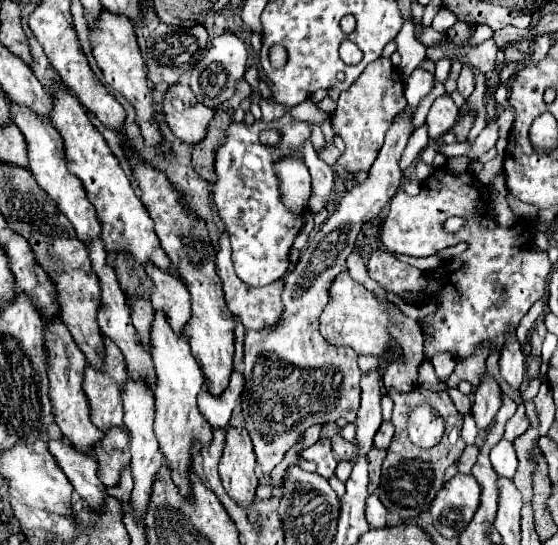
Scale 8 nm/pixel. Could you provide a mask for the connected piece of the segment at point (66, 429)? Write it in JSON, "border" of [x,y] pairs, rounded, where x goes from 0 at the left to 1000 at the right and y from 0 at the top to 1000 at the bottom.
{"border":[[[95,580],[91,591],[81,591],[81,650],[84,650],[84,686],[88,686],[88,712],[91,712],[91,745],[95,745],[95,763],[99,778],[109,785],[113,800],[131,811],[142,826],[152,833],[163,833],[163,811],[174,804],[185,804],[185,793],[163,778],[156,767],[156,730],[149,730],[149,675],[152,675],[152,653],[149,646],[134,635],[120,598]]]}

